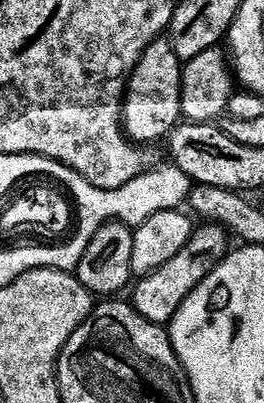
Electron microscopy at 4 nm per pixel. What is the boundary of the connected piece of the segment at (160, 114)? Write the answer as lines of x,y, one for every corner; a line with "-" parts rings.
166,38
152,41
143,51
139,64
129,76
123,100
123,130
130,142
136,145
166,140
179,126
181,109
181,77
183,63
177,57
173,45

